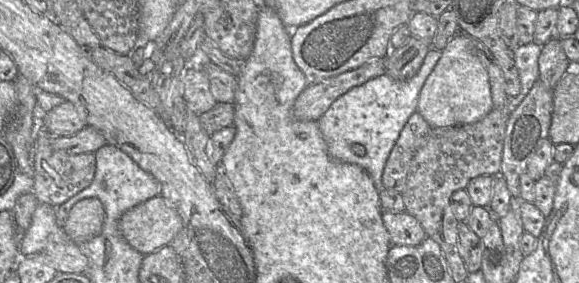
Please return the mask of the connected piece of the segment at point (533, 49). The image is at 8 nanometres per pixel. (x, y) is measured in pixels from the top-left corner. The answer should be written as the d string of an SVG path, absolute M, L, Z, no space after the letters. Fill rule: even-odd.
M532 41L528 44L519 44L514 51L514 61L520 78L521 91L517 96L509 97L510 112L522 102L539 78L538 59L542 46Z

